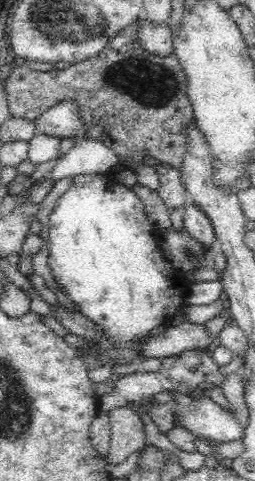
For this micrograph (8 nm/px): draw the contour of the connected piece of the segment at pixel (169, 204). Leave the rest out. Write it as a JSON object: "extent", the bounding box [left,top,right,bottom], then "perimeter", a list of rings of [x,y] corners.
{"extent":[153,162,189,212],"perimeter":[[[159,162],[153,168],[161,179],[161,189],[159,189],[158,195],[163,200],[165,207],[171,212],[184,209],[189,194],[182,185],[179,170],[163,164],[163,162]]]}

